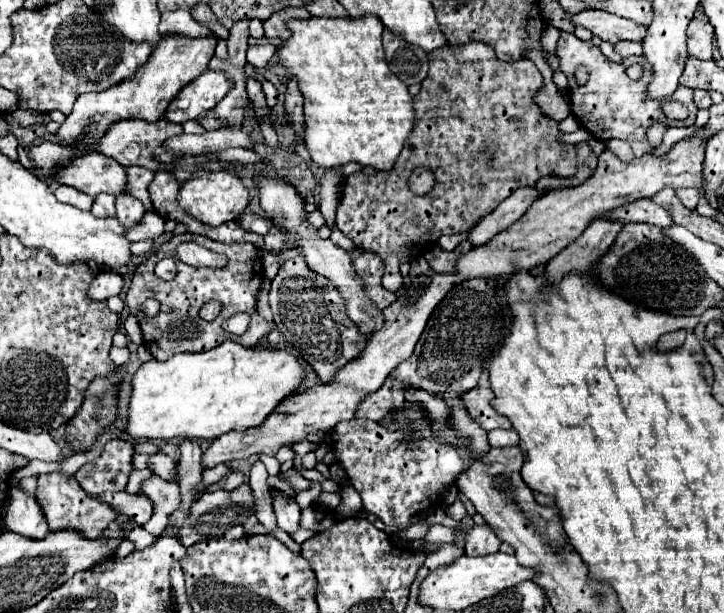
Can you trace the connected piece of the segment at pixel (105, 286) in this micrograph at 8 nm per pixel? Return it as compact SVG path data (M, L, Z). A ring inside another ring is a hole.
M101 271L97 275L97 279L93 279L87 295L93 301L107 301L109 297L119 295L121 289L123 289L123 279L121 279L119 273L115 273L115 271L105 273L105 271Z

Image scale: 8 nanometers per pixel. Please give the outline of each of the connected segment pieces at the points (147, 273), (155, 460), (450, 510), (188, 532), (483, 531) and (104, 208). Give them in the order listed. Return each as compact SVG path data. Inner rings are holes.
M185 233L185 235L175 235L169 243L165 243L161 249L157 249L153 255L149 255L149 259L145 263L141 263L137 267L137 271L133 275L133 281L131 281L131 287L127 291L125 303L129 307L129 313L139 319L139 325L141 325L141 331L143 331L143 343L157 361L167 361L175 353L209 351L209 349L221 345L227 339L231 339L231 341L235 341L235 343L239 343L239 345L243 345L247 349L253 349L253 347L259 345L259 341L275 325L273 321L267 321L257 313L257 293L261 289L261 283L263 283L263 253L255 245L251 245L251 243L219 243L219 241L213 241L213 239L203 237L203 235ZM187 241L203 245L209 251L225 255L227 265L217 267L217 269L199 269L199 267L191 267L191 265L183 263L177 257L177 247L181 243L187 243ZM163 257L177 259L177 277L173 281L157 279L157 275L153 273L155 263L159 259L163 259ZM147 297L153 297L153 299L157 299L161 303L161 311L159 311L159 315L155 319L145 319L143 313L139 311L141 303ZM211 299L221 301L223 309L221 309L221 313L219 313L219 317L215 321L207 323L207 321L203 321L199 317L199 309ZM235 313L251 315L249 329L241 337L233 335L233 333L227 333L221 327L221 323L227 317L235 315Z
M155 453L155 455L151 455L149 467L151 467L153 473L159 475L161 479L175 483L175 477L173 477L173 475L175 475L175 461L173 461L169 455L165 455L165 453Z
M459 499L447 506L447 508L445 508L445 513L456 521L460 521L467 515L467 511Z
M243 483L231 491L217 489L213 493L201 495L201 499L197 499L197 503L193 505L189 519L185 519L185 527L181 527L181 543L189 547L207 537L223 537L223 533L229 527L243 525L251 515L255 515L255 497L253 497L253 489L249 483Z
M473 525L467 533L465 533L465 555L469 557L483 557L483 555L491 555L499 549L501 539L493 533L493 529L489 525Z
M99 195L93 203L91 213L95 217L115 217L115 195Z

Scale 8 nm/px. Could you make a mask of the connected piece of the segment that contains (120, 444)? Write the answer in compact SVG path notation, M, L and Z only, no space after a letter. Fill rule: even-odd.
M111 439L105 451L93 463L83 465L75 479L89 493L97 495L103 491L125 491L133 467L133 443L127 439Z

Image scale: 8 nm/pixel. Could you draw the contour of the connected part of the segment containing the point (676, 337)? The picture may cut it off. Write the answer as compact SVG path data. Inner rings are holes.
M679 329L679 331L673 331L673 333L667 333L663 335L659 341L657 341L657 351L671 351L671 349L677 349L683 345L687 337L687 331L685 329Z

